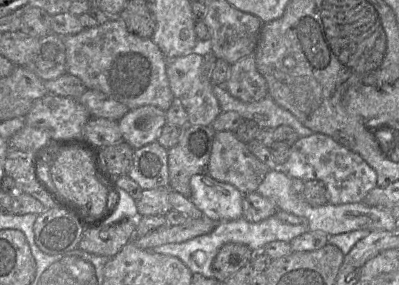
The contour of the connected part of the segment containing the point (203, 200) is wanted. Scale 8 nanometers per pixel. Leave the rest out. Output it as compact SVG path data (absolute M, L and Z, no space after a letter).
M199 173L190 178L190 187L190 200L208 218L221 222L242 217L243 194L233 185Z

